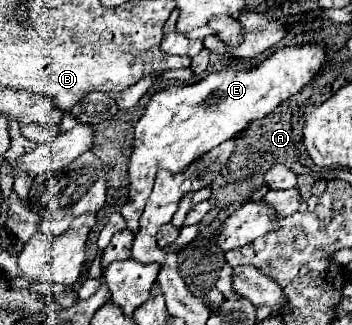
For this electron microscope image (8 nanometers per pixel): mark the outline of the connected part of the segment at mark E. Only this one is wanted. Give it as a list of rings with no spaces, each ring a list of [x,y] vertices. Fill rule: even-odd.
[[[307,42],[297,46],[277,48],[269,58],[253,68],[213,72],[185,86],[167,86],[151,96],[143,116],[135,124],[135,144],[129,162],[129,202],[121,208],[127,228],[137,234],[143,206],[151,194],[155,174],[165,168],[183,172],[203,152],[243,132],[253,120],[261,120],[275,106],[297,94],[327,60],[327,44]]]

